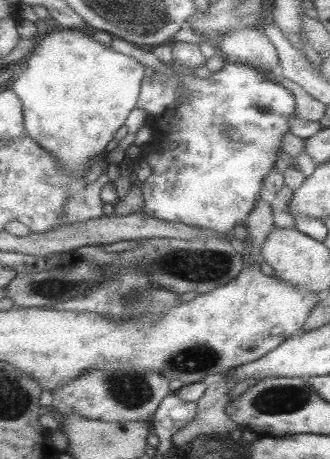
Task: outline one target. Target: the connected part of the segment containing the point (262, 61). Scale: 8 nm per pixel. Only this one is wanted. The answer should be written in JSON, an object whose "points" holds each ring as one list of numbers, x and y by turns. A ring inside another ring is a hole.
{"points":[[257,27,234,28,220,38,216,50,226,54,226,63,248,65,265,72,278,65,273,44]]}

